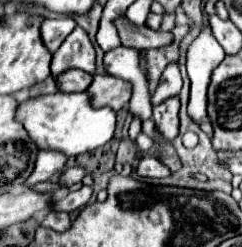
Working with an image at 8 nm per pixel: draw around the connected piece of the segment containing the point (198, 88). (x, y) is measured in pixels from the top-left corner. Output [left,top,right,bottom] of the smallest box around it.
[187,27,225,125]

